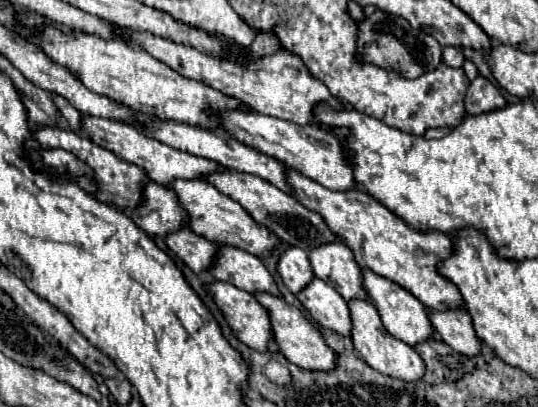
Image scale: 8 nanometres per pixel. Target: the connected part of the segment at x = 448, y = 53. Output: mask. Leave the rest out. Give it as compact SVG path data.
M443 47L443 63L449 67L461 67L465 61L461 47Z

